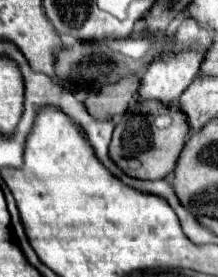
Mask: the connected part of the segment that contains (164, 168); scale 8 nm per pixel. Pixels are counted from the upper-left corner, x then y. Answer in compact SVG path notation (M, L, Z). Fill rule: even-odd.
M136 110L124 112L122 120L114 128L114 136L110 142L110 156L128 176L160 180L174 170L174 164L178 162L178 156L186 144L188 134L190 126L186 124L186 116L182 116L182 110L174 110L172 120L168 120L168 126L164 128L158 128L158 124L146 114L140 114Z

